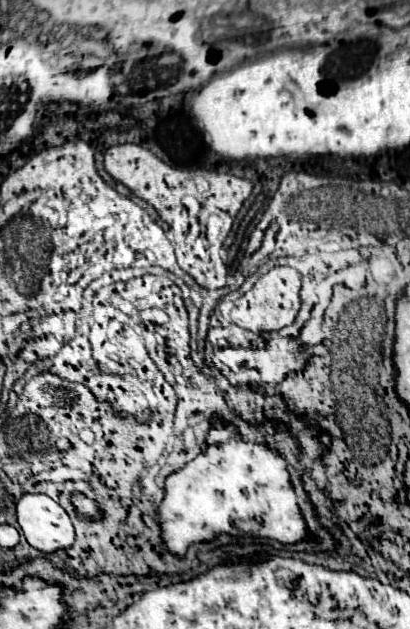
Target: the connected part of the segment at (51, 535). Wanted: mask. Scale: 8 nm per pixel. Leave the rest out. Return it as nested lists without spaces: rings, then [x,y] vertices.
[[[23,495],[17,503],[17,521],[27,543],[41,553],[69,549],[75,541],[67,511],[47,495]]]

